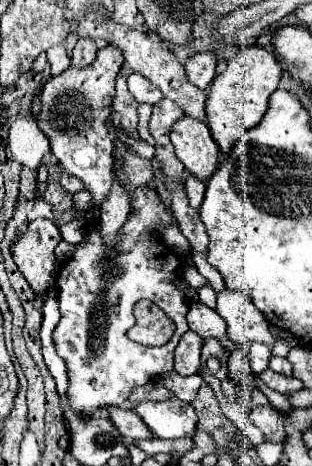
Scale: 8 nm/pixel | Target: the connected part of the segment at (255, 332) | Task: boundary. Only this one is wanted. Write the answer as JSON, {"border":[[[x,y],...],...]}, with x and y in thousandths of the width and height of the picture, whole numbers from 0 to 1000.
{"border":[[[737,620],[699,629],[692,667],[731,697],[737,732],[763,740],[827,732],[865,749],[878,745],[859,689],[846,689],[846,676],[821,663],[821,655],[808,655],[808,637],[795,637],[795,629],[756,629]]]}

